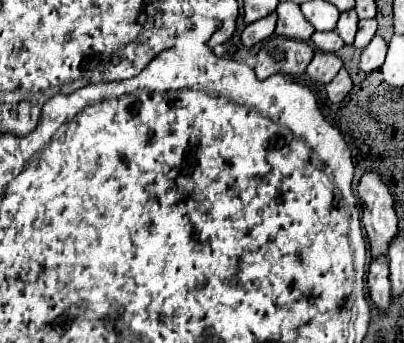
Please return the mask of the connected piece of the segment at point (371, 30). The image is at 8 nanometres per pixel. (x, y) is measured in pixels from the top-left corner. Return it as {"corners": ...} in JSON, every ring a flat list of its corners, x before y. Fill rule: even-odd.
{"corners":[[375,19,359,21,359,31,357,31,357,35,355,35,355,43,353,43,353,45,355,45,355,47,359,47,359,49,367,47,367,45,369,45,369,41,373,39,375,31,377,31,377,21,375,21]]}

